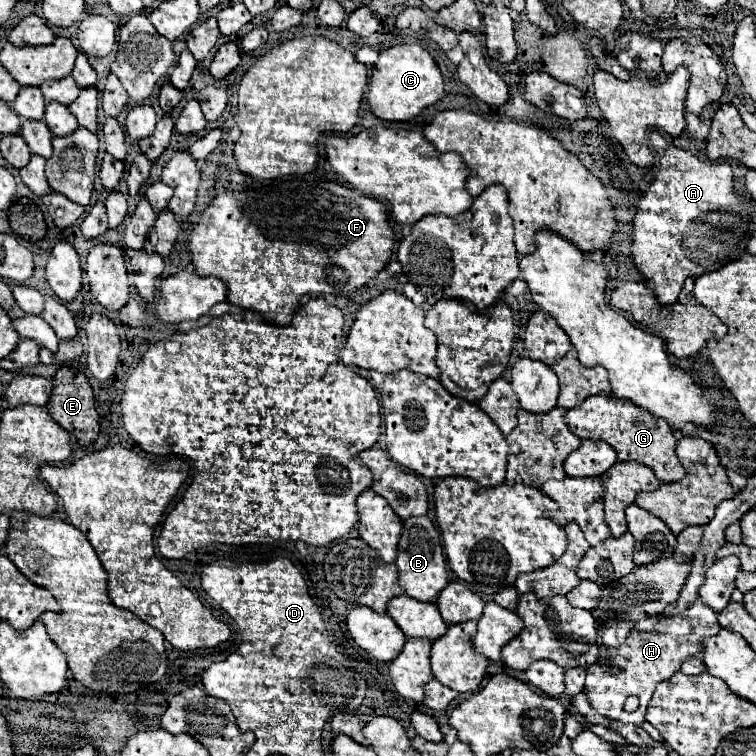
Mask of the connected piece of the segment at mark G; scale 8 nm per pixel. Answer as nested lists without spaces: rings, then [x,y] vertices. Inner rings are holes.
[[[596,394],[588,396],[580,406],[568,410],[566,422],[570,424],[570,430],[582,440],[608,442],[616,450],[618,460],[638,460],[650,466],[660,482],[676,482],[686,474],[674,454],[676,438],[672,436],[672,428],[668,428],[666,420],[652,416],[646,408],[640,408],[632,402],[614,396]]]

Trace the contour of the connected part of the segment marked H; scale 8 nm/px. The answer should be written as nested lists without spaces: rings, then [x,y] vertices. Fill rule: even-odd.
[[[696,600],[696,604],[692,604],[692,608],[688,608],[688,612],[684,612],[680,616],[672,616],[668,620],[648,618],[648,620],[642,620],[640,624],[634,624],[632,634],[620,646],[620,652],[612,660],[602,650],[604,660],[612,666],[610,672],[604,672],[600,668],[600,664],[592,664],[588,668],[588,676],[586,676],[586,684],[584,684],[588,700],[592,702],[592,706],[596,708],[598,714],[608,716],[612,720],[632,722],[632,724],[640,726],[644,722],[646,706],[648,706],[656,686],[662,680],[668,680],[674,672],[678,672],[680,664],[686,658],[698,654],[700,640],[704,640],[704,636],[714,636],[716,630],[720,630],[716,612],[712,612],[712,608],[704,606],[700,600]],[[628,696],[638,696],[640,708],[636,712],[624,710],[624,702]]]

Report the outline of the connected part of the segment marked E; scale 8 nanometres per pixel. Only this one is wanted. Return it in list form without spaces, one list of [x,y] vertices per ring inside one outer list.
[[[60,366],[54,380],[52,380],[52,394],[50,394],[50,400],[48,400],[48,412],[50,416],[66,430],[70,432],[78,444],[82,446],[90,446],[98,432],[100,432],[100,424],[98,424],[98,414],[96,414],[96,408],[94,408],[94,394],[92,394],[92,386],[86,378],[84,372],[76,370],[76,368],[70,368],[70,366]]]

